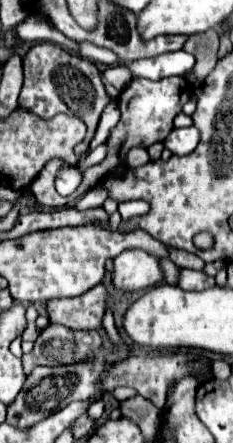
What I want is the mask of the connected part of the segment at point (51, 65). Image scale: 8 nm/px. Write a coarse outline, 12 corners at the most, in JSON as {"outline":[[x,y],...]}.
{"outline":[[51,42],[23,56],[23,110],[87,124],[113,98],[97,66]]}

